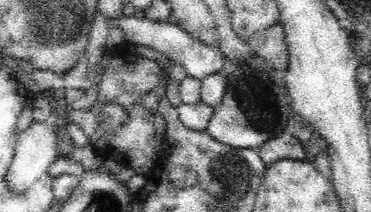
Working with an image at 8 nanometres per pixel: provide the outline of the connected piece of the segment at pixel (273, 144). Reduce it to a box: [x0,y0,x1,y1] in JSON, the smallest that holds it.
[258,132,308,166]

